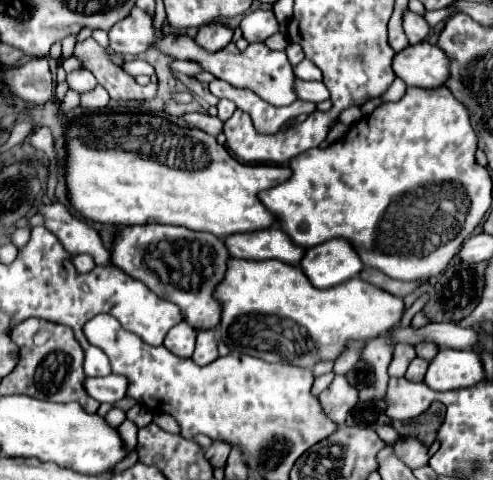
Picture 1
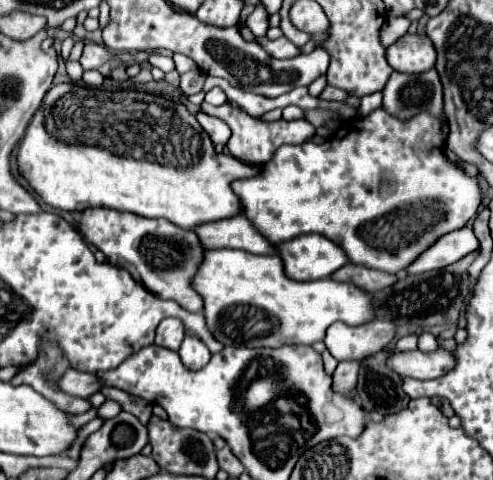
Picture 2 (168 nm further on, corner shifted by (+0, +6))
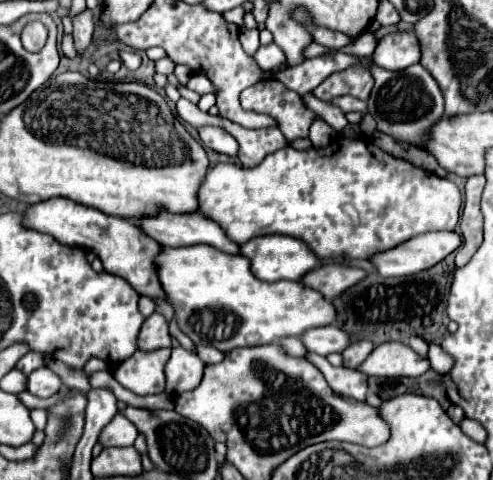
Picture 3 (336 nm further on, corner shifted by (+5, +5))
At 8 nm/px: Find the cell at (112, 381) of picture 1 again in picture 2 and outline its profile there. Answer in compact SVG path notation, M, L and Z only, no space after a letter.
M67 368L59 378L59 390L71 396L79 396L79 398L89 398L91 394L99 392L101 386L103 384L95 378L95 374L77 372L73 368Z

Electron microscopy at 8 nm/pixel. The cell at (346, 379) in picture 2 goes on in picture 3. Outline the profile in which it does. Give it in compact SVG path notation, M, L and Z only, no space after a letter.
M358 341L358 343L352 343L344 353L342 353L342 359L344 359L344 367L348 369L356 369L358 365L364 363L364 359L368 357L368 353L372 353L374 345L370 341Z

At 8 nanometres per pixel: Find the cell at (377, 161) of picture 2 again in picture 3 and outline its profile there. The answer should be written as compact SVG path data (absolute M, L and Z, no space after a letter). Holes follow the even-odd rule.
M336 135L326 147L310 147L296 151L294 147L284 147L252 169L236 163L218 163L212 167L198 193L200 213L220 223L226 235L236 243L248 243L260 235L290 235L302 239L310 249L324 259L370 259L380 251L398 247L400 243L428 233L428 231L454 231L460 219L462 195L452 181L446 181L422 167L412 165L406 159L398 159L366 137L346 137ZM344 209L346 225L330 225L334 211Z

